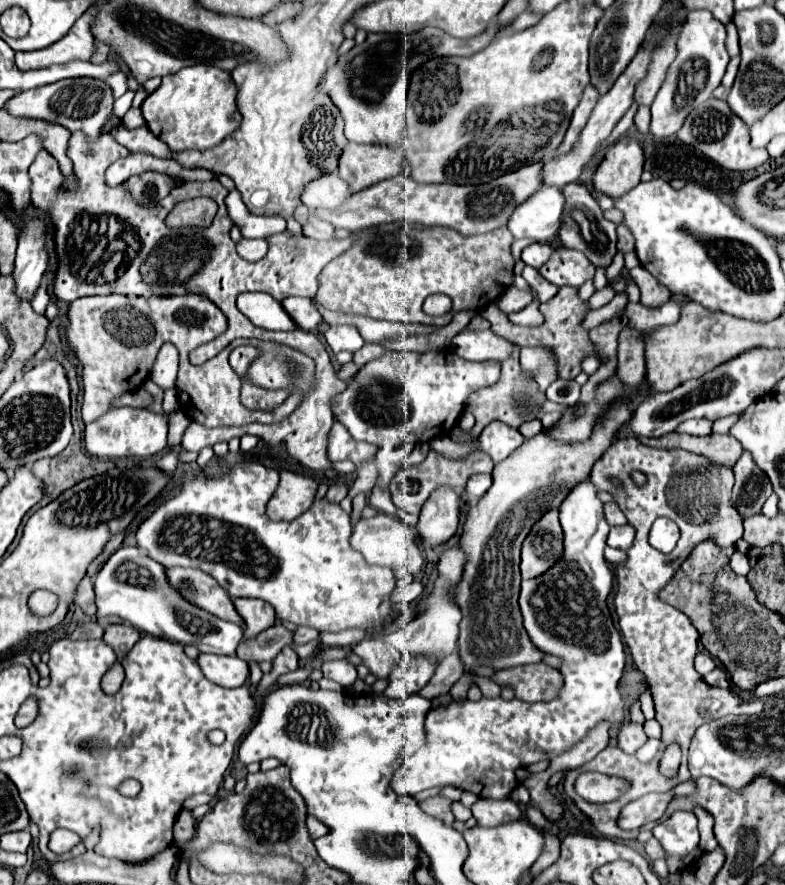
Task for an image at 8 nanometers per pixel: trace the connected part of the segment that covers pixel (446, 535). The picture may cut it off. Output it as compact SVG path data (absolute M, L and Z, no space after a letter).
M452 487L436 489L424 503L418 519L418 535L426 547L444 545L458 529L458 507L460 497Z

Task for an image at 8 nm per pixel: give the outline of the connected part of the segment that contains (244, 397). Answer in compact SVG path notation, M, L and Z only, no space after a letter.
M244 381L242 385L242 393L240 393L240 401L244 407L254 409L254 411L272 411L276 409L284 399L288 397L286 389L280 391L272 391L272 389L260 389L248 381Z

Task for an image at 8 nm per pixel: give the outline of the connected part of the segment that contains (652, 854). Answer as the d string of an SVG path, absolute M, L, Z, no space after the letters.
M652 837L646 845L644 845L644 849L646 849L646 855L654 861L654 859L664 859L664 849L662 849L662 845Z

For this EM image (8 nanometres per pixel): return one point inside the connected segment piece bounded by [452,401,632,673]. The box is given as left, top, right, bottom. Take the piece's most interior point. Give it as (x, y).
(536, 477)

